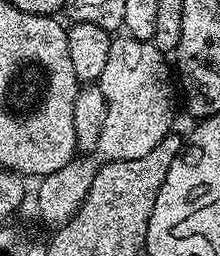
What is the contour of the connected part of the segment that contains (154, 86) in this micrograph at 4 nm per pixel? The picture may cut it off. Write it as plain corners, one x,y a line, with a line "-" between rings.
127,35
113,38
105,70
98,82
105,111
96,150
73,157
61,170
39,182
38,211
51,228
64,226
77,213
89,193
94,175
104,163
140,159
171,134
176,91
172,69
166,61
165,54
152,42
134,40

